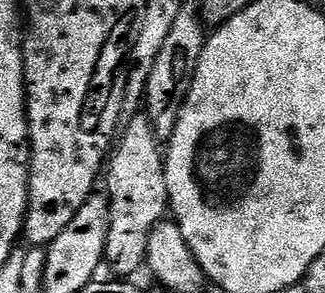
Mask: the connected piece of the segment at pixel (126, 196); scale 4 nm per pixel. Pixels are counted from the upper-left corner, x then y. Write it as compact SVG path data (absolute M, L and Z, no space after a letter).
M147 116L134 117L122 127L118 141L111 147L106 159L106 178L107 174L106 197L110 212L110 236L106 236L104 262L112 265L112 270L116 273L113 275L132 276L139 266L145 265L150 232L154 232L159 222L165 221L170 210L162 142L156 137Z

